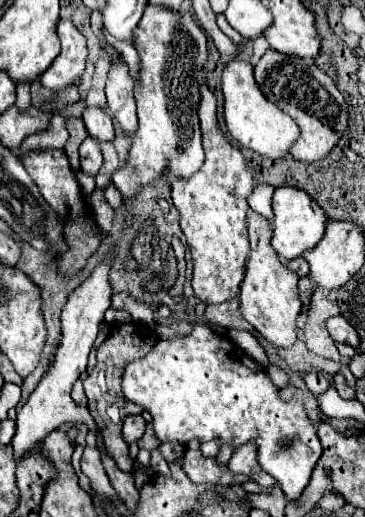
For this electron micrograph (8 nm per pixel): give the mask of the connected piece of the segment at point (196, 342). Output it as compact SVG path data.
M201 323L193 325L191 335L175 337L167 341L161 339L153 347L153 351L147 353L147 357L131 361L123 377L123 395L133 403L143 405L151 413L155 435L163 443L177 441L185 445L191 439L209 441L219 437L221 445L233 443L237 447L253 439L257 443L257 455L261 467L275 477L287 499L295 501L307 487L311 479L311 471L319 461L323 449L317 437L317 429L311 425L301 401L297 399L281 401L277 393L279 389L273 385L269 375L261 369L261 365L249 359L231 339L217 335L213 329Z

